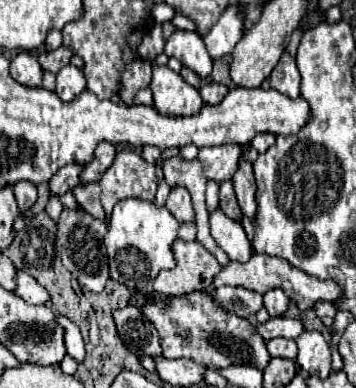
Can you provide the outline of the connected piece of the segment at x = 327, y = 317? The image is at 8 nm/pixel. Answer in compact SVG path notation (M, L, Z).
M317 302L317 306L313 306L313 312L321 318L321 322L331 330L333 318L335 318L335 306L331 302Z

